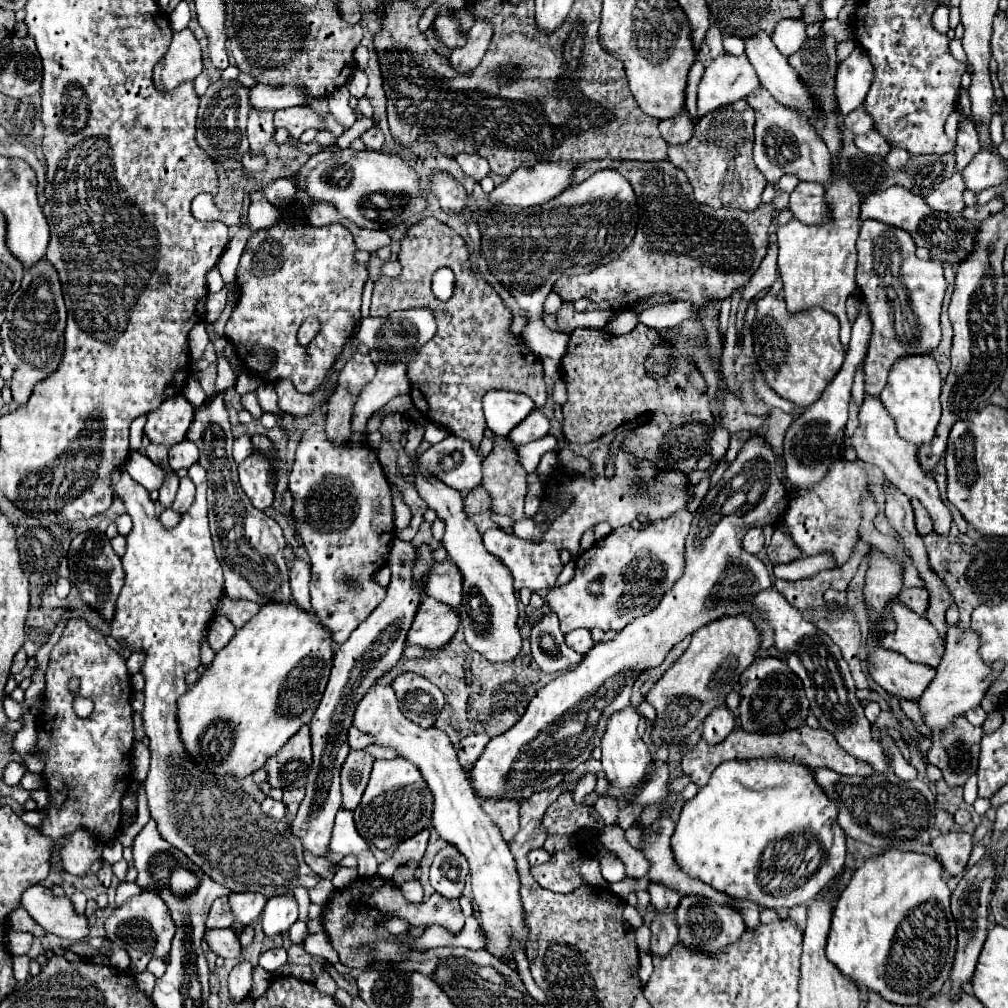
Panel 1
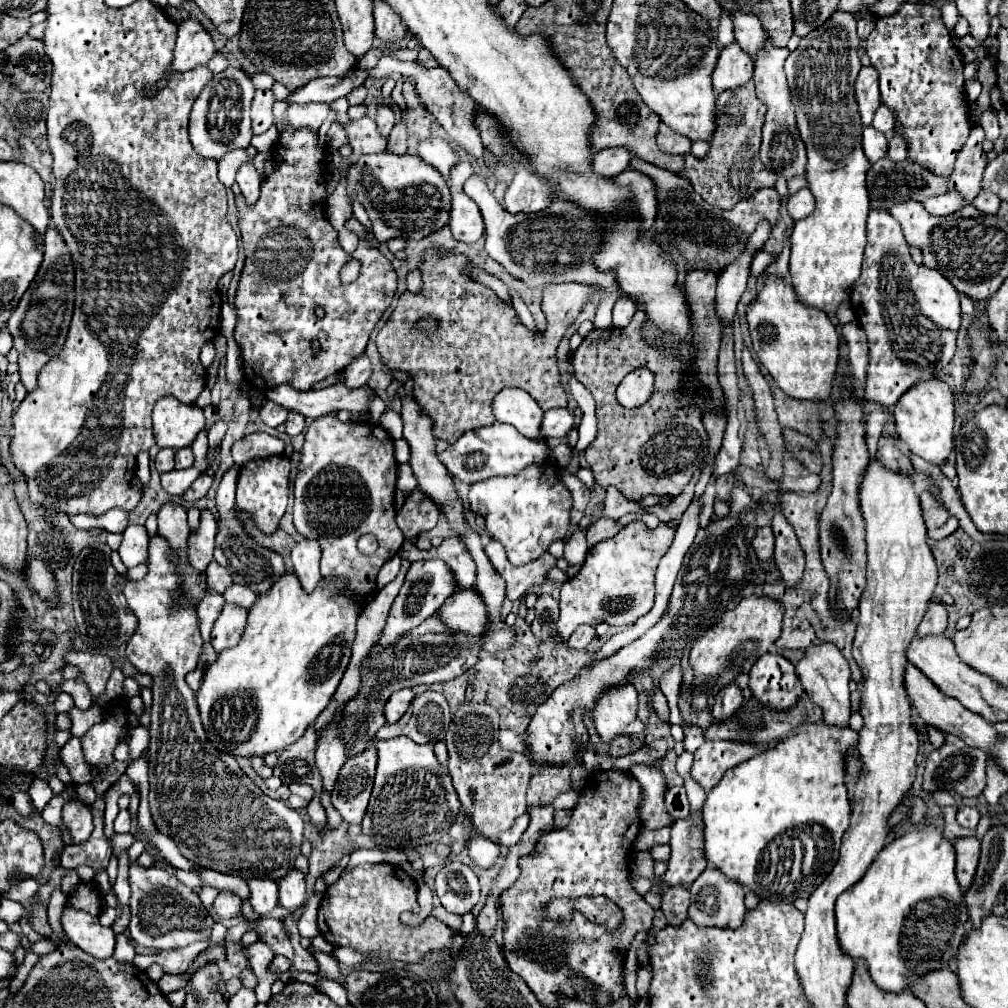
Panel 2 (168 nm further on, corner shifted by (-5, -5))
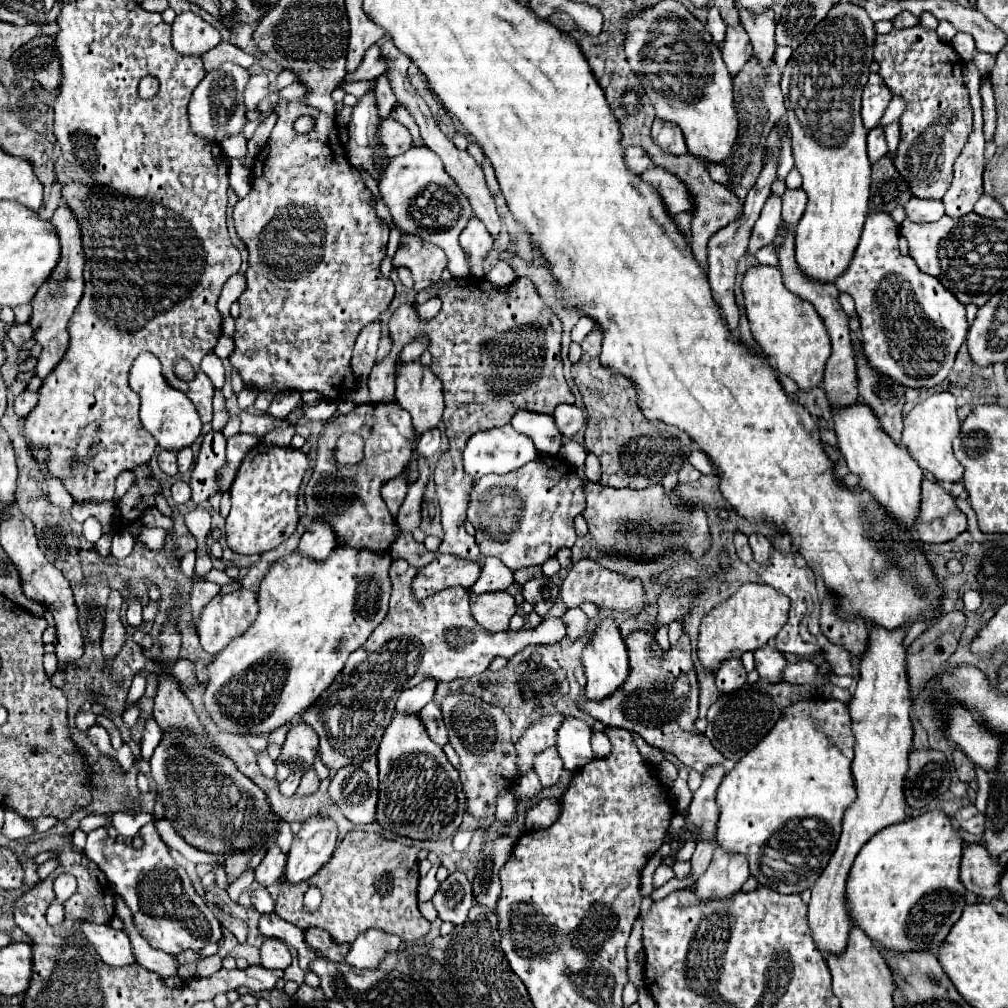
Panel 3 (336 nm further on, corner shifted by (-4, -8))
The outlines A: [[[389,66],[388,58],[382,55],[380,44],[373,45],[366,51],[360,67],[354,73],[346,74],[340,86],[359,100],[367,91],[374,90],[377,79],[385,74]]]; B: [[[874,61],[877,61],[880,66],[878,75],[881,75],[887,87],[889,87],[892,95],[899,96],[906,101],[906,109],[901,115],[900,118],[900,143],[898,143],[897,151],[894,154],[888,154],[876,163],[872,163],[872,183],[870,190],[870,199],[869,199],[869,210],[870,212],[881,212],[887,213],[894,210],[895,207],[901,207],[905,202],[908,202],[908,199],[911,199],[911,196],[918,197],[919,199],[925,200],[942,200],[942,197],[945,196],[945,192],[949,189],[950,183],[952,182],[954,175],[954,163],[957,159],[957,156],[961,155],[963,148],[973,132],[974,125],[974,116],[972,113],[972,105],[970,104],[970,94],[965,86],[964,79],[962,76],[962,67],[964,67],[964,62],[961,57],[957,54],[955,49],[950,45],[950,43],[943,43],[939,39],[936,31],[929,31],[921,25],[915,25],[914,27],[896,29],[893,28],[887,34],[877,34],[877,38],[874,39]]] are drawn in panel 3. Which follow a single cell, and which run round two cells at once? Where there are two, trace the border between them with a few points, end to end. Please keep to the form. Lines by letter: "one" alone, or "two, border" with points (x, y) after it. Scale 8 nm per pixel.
A: two, border (344, 79), (347, 81), (376, 79)
B: two, border (891, 155), (892, 165), (907, 184), (911, 195)

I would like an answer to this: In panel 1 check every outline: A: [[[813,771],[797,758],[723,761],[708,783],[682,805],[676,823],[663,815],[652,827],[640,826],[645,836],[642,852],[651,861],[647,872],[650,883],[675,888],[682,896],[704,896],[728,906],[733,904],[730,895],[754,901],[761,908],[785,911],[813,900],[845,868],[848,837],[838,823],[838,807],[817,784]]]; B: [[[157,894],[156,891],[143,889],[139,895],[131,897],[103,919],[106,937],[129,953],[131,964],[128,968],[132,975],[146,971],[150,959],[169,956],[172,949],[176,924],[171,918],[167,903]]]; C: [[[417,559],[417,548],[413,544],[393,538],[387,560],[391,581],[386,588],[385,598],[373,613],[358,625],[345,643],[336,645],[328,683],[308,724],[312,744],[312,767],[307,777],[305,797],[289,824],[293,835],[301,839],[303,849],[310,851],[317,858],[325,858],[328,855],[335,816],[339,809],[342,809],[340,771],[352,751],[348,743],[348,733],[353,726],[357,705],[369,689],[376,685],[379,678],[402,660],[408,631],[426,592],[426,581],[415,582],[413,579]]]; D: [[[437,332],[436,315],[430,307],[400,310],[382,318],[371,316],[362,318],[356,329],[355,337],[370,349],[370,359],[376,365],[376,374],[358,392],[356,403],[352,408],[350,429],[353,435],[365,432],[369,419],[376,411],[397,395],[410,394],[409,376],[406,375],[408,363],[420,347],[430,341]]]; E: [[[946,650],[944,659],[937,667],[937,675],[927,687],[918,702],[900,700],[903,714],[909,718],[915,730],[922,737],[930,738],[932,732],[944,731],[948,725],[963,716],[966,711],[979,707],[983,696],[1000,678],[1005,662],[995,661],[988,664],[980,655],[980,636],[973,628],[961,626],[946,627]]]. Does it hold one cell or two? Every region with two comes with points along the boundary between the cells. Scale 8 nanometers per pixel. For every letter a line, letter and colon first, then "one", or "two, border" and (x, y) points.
A: two, border (676, 823), (670, 836), (670, 847), (678, 865), (687, 873), (700, 878), (728, 896)
B: one
C: one
D: one
E: two, border (918, 702), (918, 709), (922, 719), (931, 732)

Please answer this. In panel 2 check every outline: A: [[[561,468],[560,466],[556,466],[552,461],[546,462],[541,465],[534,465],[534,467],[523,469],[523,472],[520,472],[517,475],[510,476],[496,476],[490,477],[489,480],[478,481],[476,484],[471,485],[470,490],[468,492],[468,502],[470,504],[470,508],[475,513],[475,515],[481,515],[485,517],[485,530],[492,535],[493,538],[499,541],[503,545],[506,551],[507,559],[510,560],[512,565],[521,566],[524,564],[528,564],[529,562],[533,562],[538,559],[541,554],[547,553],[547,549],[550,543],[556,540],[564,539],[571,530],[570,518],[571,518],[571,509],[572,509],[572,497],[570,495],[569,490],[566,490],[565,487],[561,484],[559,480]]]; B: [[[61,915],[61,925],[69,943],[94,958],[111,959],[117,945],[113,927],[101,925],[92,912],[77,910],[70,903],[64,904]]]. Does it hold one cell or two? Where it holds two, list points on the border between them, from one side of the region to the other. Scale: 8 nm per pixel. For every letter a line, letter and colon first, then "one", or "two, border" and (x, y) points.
A: one
B: one

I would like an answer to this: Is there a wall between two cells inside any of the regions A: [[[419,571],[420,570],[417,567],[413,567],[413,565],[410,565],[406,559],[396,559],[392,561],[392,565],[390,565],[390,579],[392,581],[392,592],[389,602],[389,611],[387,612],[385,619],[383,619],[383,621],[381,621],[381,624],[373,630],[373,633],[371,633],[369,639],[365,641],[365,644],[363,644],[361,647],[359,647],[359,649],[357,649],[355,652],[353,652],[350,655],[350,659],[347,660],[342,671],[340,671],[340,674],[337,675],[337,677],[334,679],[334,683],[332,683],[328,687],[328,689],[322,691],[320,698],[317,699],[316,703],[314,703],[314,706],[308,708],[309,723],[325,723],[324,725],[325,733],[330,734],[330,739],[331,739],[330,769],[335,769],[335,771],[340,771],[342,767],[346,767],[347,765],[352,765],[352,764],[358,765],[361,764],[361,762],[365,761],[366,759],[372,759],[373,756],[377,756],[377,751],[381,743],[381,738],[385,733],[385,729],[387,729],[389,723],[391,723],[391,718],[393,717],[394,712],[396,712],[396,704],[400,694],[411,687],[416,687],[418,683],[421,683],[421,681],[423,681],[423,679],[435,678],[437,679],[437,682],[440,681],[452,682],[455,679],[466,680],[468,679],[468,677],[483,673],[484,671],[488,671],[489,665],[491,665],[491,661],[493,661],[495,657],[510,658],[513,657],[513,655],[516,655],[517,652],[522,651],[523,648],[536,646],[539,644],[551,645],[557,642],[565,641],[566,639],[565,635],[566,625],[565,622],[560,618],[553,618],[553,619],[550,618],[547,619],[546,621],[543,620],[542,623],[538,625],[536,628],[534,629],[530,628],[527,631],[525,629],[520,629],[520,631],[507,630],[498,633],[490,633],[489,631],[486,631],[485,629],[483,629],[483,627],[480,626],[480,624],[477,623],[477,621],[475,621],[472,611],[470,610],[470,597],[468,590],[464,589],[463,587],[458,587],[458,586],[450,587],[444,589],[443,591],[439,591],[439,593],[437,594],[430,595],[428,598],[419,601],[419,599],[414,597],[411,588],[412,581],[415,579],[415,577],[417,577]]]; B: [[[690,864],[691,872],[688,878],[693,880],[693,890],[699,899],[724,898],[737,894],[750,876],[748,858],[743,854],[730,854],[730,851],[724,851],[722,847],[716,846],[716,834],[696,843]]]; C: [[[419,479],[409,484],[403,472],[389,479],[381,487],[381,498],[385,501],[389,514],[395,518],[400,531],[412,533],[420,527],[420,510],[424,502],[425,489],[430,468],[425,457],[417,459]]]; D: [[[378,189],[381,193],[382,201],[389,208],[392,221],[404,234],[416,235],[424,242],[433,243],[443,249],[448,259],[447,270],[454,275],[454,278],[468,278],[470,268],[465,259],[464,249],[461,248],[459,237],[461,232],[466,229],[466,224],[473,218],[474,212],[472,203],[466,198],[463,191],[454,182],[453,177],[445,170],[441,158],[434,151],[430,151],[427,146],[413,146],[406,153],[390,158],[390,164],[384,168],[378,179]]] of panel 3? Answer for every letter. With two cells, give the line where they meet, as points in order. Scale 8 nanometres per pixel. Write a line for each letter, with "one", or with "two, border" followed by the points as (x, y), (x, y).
A: one
B: two, border (716, 846), (710, 862), (695, 882)
C: two, border (409, 484), (403, 502), (397, 511), (396, 518)
D: one

